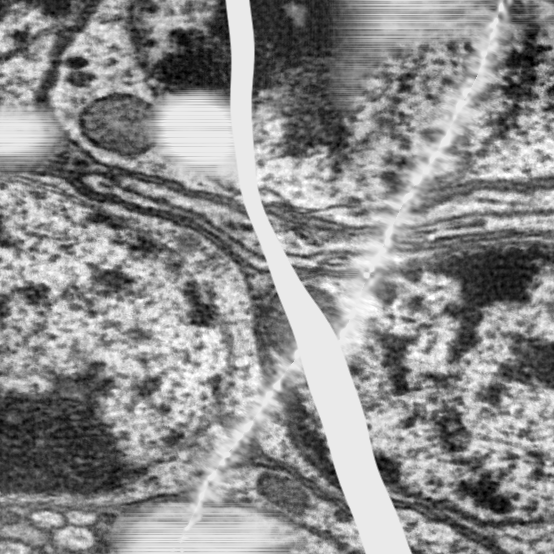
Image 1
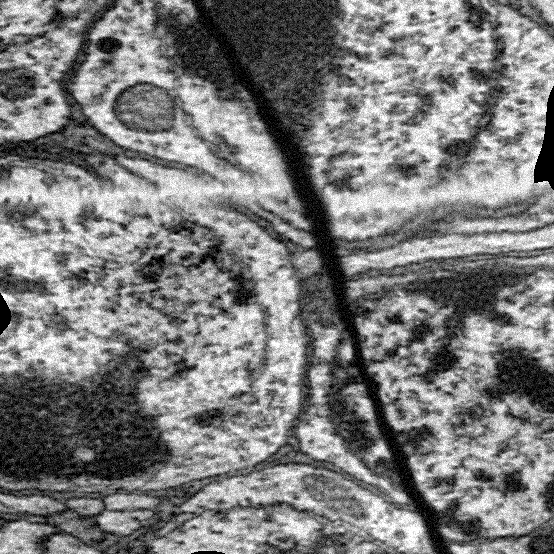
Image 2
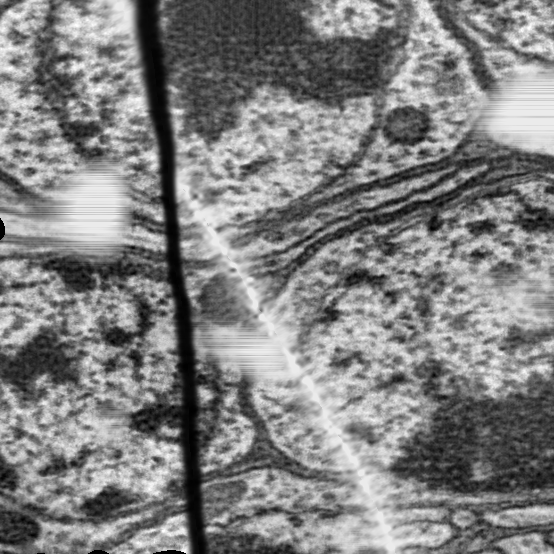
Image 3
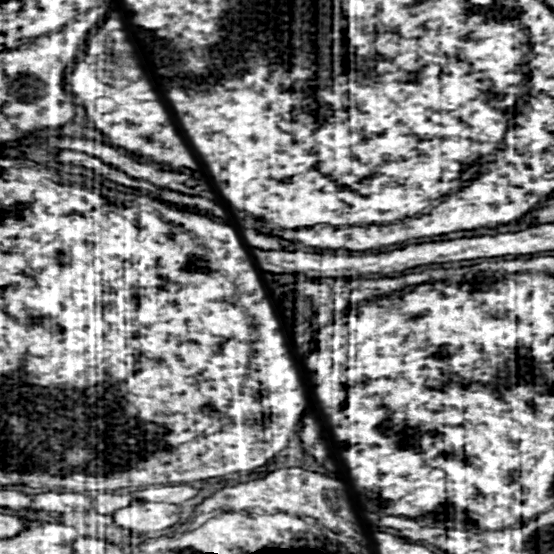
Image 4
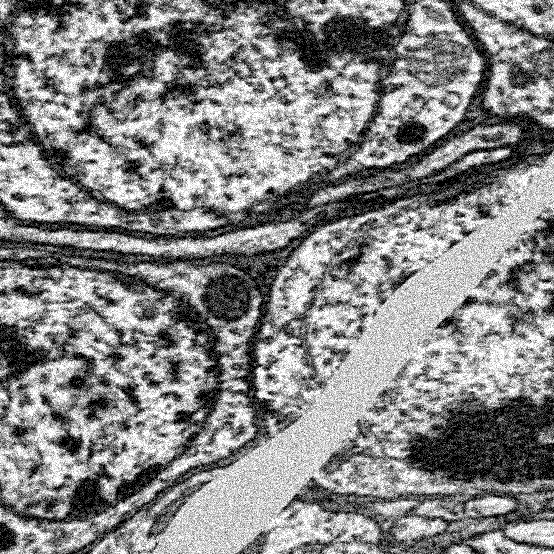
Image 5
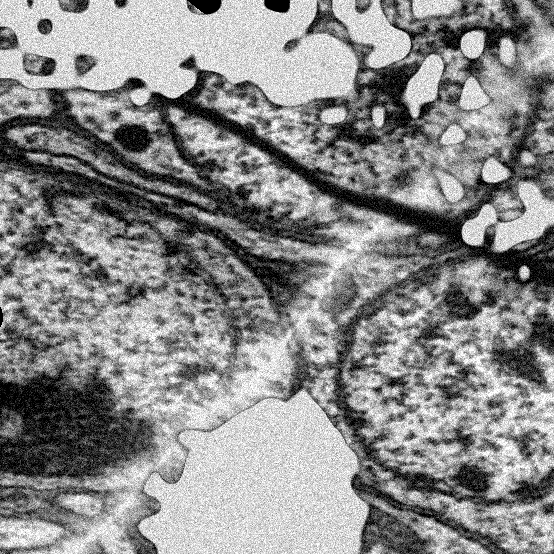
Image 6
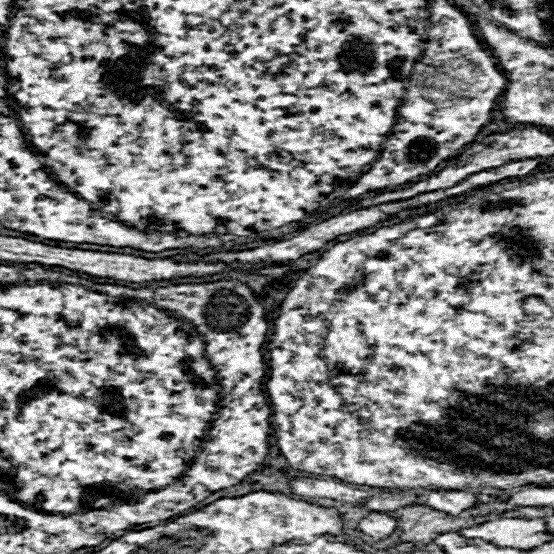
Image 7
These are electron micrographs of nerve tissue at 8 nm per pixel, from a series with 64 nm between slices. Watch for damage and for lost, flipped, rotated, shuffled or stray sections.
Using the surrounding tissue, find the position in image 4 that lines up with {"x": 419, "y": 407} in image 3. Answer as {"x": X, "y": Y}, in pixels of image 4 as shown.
{"x": 141, "y": 393}

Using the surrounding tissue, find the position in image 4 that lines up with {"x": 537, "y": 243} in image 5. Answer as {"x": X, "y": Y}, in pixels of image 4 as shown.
{"x": 38, "y": 227}

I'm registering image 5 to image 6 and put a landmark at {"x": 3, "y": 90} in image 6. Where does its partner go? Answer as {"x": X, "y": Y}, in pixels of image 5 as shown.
{"x": 534, "y": 81}

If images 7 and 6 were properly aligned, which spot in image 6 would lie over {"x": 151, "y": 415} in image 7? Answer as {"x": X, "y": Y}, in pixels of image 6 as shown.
{"x": 413, "y": 398}

